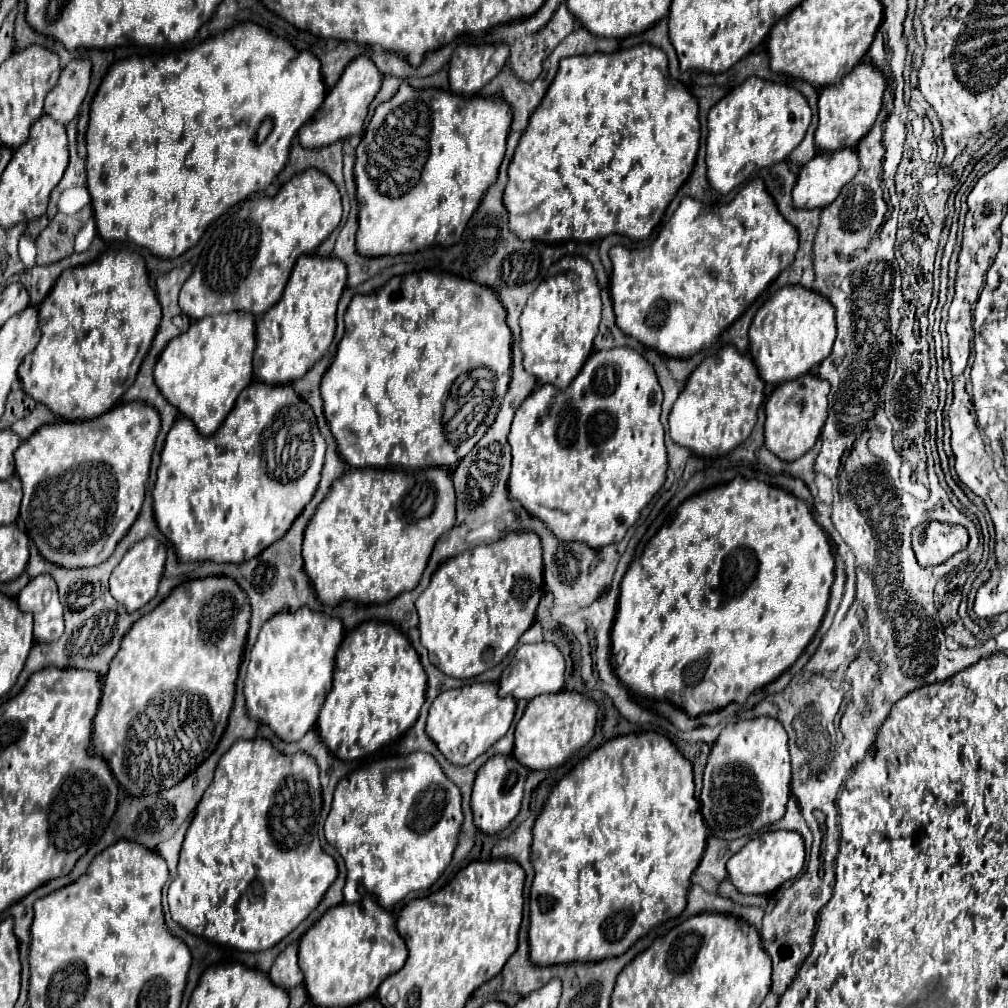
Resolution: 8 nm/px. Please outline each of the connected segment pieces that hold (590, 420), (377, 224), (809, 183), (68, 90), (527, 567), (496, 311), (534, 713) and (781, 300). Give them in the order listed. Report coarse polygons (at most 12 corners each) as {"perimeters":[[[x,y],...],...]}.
{"perimeters":[[[594,351],[508,435],[508,495],[622,541],[666,481],[654,367]],[[412,89],[356,149],[358,251],[454,245],[496,181],[504,99]],[[856,149],[818,153],[800,169],[796,209],[822,209],[860,169]],[[90,59],[70,61],[46,95],[60,125],[76,117],[90,85]],[[536,533],[442,563],[416,601],[444,675],[496,667],[534,623]],[[498,293],[356,295],[322,377],[350,467],[454,469],[512,371]],[[576,691],[534,697],[514,757],[562,765],[594,735],[596,703]],[[786,285],[756,311],[750,357],[784,383],[830,355],[834,305]]]}

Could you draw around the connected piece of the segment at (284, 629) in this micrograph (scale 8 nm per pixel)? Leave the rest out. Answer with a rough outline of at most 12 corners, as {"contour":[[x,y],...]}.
{"contour":[[270,617],[244,679],[248,715],[300,741],[332,689],[344,625]]}

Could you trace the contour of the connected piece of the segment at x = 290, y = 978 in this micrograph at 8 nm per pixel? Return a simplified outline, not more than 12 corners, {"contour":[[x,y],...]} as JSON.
{"contour":[[290,943],[274,961],[270,981],[284,989],[302,985],[298,943]]}

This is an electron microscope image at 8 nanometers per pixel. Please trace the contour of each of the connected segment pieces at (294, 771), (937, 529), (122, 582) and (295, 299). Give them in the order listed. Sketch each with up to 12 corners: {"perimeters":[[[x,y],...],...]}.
{"perimeters":[[[268,739],[220,759],[168,889],[240,951],[334,883],[318,763]],[[922,523],[912,549],[922,567],[942,565],[968,545],[966,529]],[[146,537],[110,575],[130,613],[156,597],[166,547]],[[302,255],[256,327],[254,375],[292,383],[328,351],[338,257]]]}

